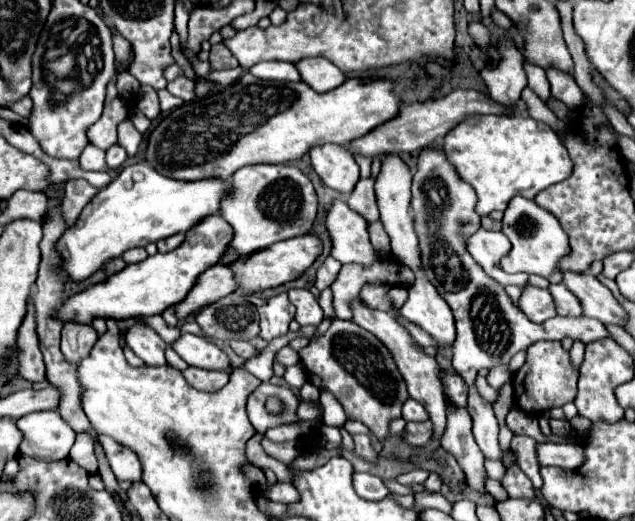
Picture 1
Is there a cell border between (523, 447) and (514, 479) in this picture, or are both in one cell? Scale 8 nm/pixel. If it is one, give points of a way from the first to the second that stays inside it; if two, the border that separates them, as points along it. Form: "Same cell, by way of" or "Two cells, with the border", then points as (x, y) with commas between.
Two cells, with the border (517, 465), (519, 465), (519, 468), (521, 468), (521, 470), (529, 477), (529, 480), (531, 480), (532, 485), (534, 486), (534, 489)

